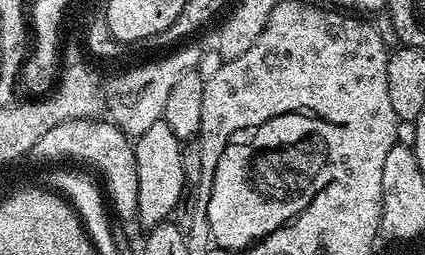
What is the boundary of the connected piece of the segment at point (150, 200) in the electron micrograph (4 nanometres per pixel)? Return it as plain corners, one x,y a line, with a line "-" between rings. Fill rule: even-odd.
160,119
149,130
144,130
144,134
133,141
133,145
136,154
136,179
140,184
137,219
143,220
146,226
169,221
187,191
182,161
183,141
173,133
164,119

